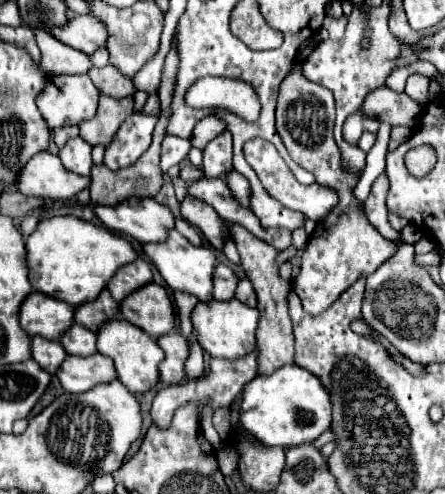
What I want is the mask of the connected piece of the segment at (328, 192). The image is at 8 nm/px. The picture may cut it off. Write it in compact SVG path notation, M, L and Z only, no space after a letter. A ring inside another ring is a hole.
M252 139L244 143L244 157L248 161L248 165L256 171L260 183L264 185L264 189L270 193L270 197L274 197L278 203L286 205L292 211L300 211L304 213L308 219L312 221L320 221L326 217L326 213L332 209L332 205L338 201L338 195L334 193L334 189L330 187L322 187L318 183L314 185L300 185L296 181L296 177L290 173L288 165L282 161L282 157L278 155L278 151L274 149L272 143L268 143L266 139Z

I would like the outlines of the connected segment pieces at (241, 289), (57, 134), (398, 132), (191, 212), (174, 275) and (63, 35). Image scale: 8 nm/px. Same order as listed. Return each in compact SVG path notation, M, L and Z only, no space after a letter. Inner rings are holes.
M240 279L238 283L238 289L236 289L236 299L246 303L248 307L256 307L258 301L256 301L256 293L252 289L252 283L248 279Z
M54 129L54 143L62 149L70 137L76 137L78 129Z
M398 126L393 127L388 144L388 151L393 151L398 148L412 133L408 127Z
M186 195L180 213L182 219L196 225L216 249L222 249L222 219L218 213L214 213L214 209L210 209L210 205L206 205L202 199Z
M178 231L170 233L170 241L164 241L164 245L144 245L144 253L154 261L156 269L162 273L164 281L172 291L182 291L196 295L198 301L208 303L212 301L212 277L214 269L218 265L218 259L212 249L206 247L194 247L186 237L182 237Z
M76 15L76 19L66 25L66 29L54 29L52 35L78 51L92 55L96 49L106 49L108 29L104 21L92 15Z

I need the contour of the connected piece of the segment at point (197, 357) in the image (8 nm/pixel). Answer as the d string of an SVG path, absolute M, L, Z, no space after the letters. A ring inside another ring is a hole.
M192 331L190 333L190 357L188 357L188 361L186 361L186 375L188 375L188 379L200 379L204 373L206 373L206 367L204 367L204 351L202 351L202 347L198 345L198 341L196 341L196 331Z

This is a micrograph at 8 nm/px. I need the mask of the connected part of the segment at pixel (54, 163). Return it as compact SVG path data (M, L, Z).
M38 153L30 159L30 165L22 171L18 179L18 191L42 199L72 199L80 191L88 189L92 183L90 177L80 177L64 169L62 161L56 155Z

